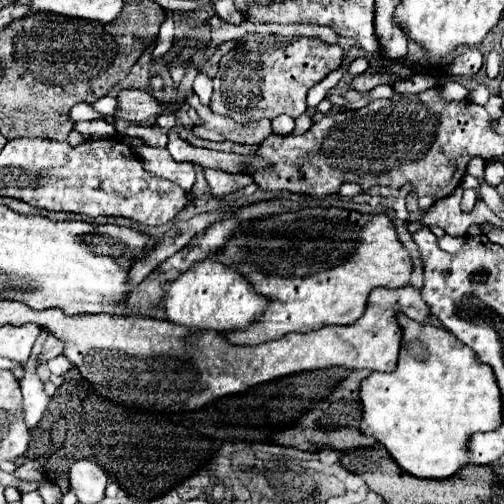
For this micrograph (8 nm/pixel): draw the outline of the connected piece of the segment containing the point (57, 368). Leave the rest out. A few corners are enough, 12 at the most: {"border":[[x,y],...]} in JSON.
{"border":[[65,356],[47,362],[53,374],[65,374],[71,362]]}

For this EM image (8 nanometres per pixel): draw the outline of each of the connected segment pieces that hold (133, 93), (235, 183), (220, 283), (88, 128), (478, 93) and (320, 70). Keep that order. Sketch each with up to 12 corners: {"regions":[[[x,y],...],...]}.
{"regions":[[[123,90],[115,116],[145,122],[175,114],[185,100],[163,104],[145,90]],[[205,170],[213,198],[223,198],[253,182],[249,174]],[[209,254],[165,286],[167,320],[247,328],[269,300]],[[105,120],[77,122],[77,132],[85,140],[113,138],[115,126]],[[484,85],[471,91],[469,100],[485,105],[490,92]],[[317,38],[247,42],[219,62],[209,108],[239,124],[297,118],[343,64]]]}

